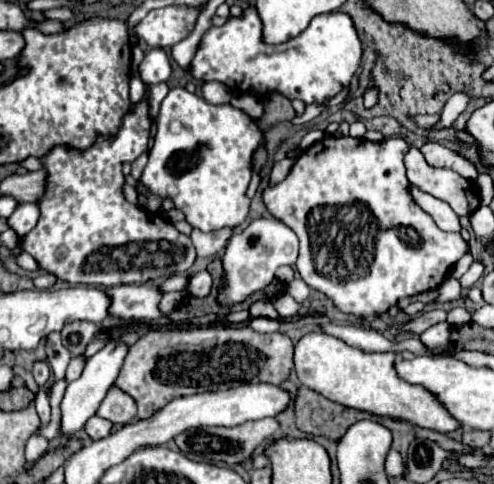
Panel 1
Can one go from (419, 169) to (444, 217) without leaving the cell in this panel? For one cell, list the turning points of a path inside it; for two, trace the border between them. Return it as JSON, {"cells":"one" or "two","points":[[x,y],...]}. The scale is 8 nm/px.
{"cells":"two","points":[[410,183],[418,186],[423,192],[428,192],[435,196],[435,198],[447,202],[453,209],[453,212],[460,217]]}

